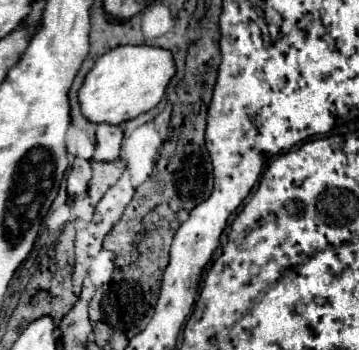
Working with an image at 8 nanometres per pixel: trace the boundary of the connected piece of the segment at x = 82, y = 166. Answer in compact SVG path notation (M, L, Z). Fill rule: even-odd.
M76 158L72 168L70 168L70 174L68 174L68 194L70 196L78 196L86 190L88 182L92 178L92 168L90 168L90 162L84 160L84 158Z

